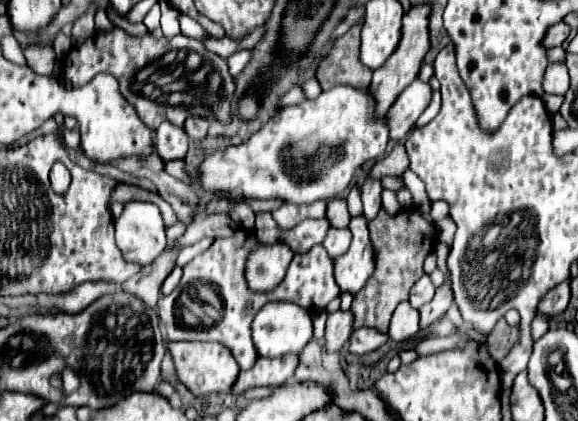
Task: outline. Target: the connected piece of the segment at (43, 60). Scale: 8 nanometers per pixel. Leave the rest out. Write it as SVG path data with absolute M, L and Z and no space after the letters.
M49 46L27 48L25 50L25 58L27 58L29 68L33 68L33 72L37 72L37 74L49 74L51 76L53 62L55 62L53 48L49 48Z

